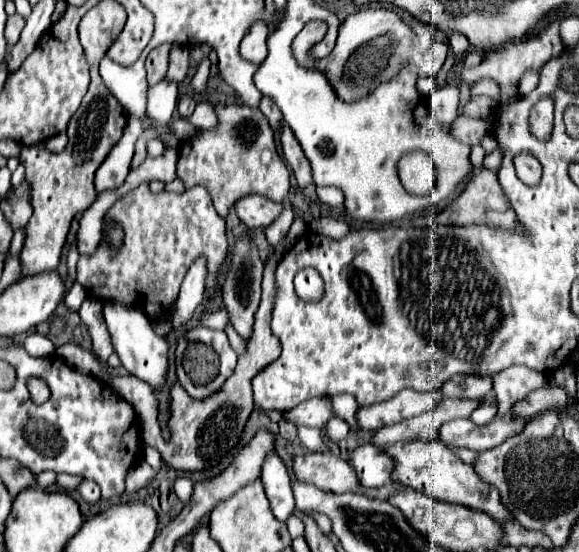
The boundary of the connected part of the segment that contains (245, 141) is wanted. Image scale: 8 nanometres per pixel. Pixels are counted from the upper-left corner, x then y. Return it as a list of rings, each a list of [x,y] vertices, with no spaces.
[[[215,105],[217,115],[219,115],[219,129],[217,131],[199,131],[199,135],[183,141],[183,149],[179,149],[179,161],[177,161],[177,175],[185,183],[185,189],[191,189],[195,185],[207,187],[207,191],[213,197],[215,209],[219,211],[221,217],[227,217],[229,209],[237,199],[243,195],[263,195],[271,201],[283,203],[287,193],[289,193],[289,171],[285,163],[281,161],[275,141],[273,141],[273,131],[261,111],[255,111],[245,105]]]

